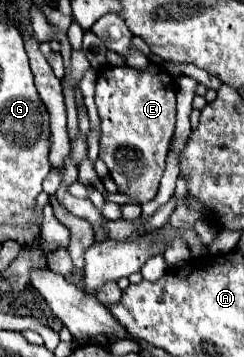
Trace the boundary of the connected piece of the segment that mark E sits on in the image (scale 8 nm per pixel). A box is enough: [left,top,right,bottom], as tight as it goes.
[95,63,177,203]

